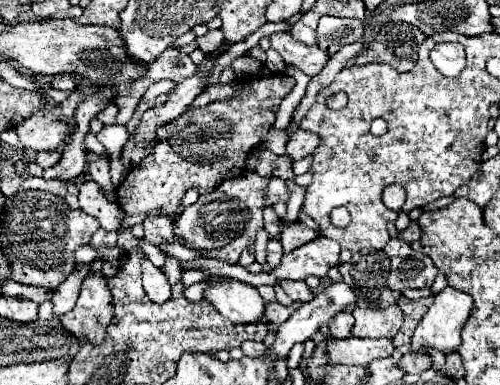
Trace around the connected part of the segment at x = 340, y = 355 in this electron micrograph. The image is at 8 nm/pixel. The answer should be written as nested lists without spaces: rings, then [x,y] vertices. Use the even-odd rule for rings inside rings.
[[[324,331],[328,343],[328,357],[334,365],[366,365],[374,359],[390,357],[394,345],[390,339],[330,339],[328,331]]]

